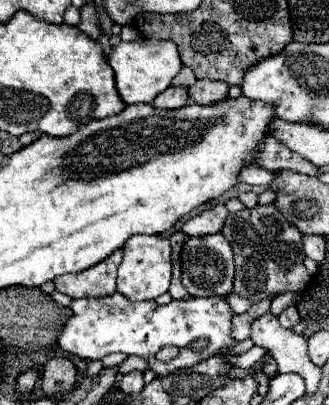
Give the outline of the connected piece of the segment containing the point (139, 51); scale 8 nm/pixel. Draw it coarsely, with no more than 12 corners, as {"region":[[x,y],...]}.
{"region":[[172,40],[108,54],[126,104],[152,104],[182,68]]}

